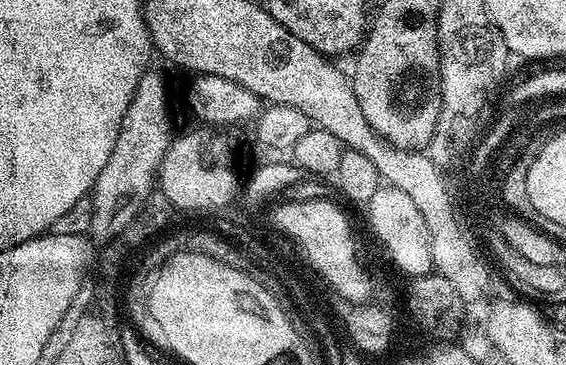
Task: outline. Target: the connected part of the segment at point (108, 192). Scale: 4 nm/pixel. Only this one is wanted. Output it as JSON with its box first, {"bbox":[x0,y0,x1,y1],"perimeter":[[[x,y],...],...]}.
{"bbox":[88,70,175,242],"perimeter":[[[153,70],[146,71],[131,98],[131,106],[127,106],[127,114],[123,114],[123,126],[119,126],[115,150],[111,150],[107,166],[99,170],[99,178],[93,184],[93,213],[89,216],[88,235],[94,241],[102,242],[110,233],[117,232],[133,216],[133,212],[138,213],[142,197],[150,196],[155,190],[157,172],[161,169],[169,143],[174,139],[175,131],[173,120],[169,117],[169,96],[165,93],[165,84]]]}

